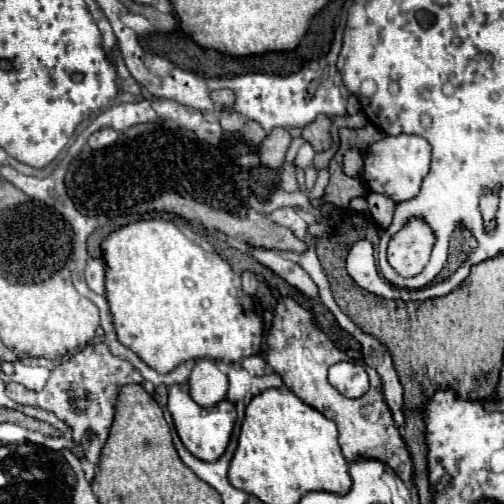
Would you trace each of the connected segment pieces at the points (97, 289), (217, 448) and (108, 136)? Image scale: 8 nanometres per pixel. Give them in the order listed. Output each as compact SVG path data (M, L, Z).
M88 259L88 265L86 265L86 283L98 295L104 295L104 291L106 291L104 275L106 275L104 259Z
M180 383L180 385L172 385L168 389L168 411L174 419L174 427L178 431L178 437L182 439L184 447L198 459L202 461L216 461L228 441L230 441L230 433L236 421L236 407L230 401L220 401L220 405L214 405L210 409L204 409L200 405L196 405L188 393L188 385Z
M102 129L102 131L94 133L94 135L88 139L88 145L94 147L94 149L102 149L102 147L112 145L116 139L118 139L118 133L116 133L114 129Z

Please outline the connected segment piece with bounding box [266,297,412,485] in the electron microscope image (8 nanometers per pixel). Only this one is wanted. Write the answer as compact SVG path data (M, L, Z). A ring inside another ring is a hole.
M284 297L278 301L278 307L274 311L274 323L268 331L268 353L266 361L268 365L282 377L284 385L300 397L306 405L318 409L324 417L336 421L338 425L338 441L342 447L342 455L352 463L358 459L378 459L392 467L398 477L410 485L412 481L412 461L410 453L406 449L406 443L402 441L398 429L394 427L392 413L384 401L382 395L382 383L378 373L366 365L366 373L370 377L370 389L366 395L358 399L348 399L340 395L326 379L326 371L336 361L344 361L346 355L334 347L334 343L326 337L324 331L318 329L312 311L300 307L294 299Z

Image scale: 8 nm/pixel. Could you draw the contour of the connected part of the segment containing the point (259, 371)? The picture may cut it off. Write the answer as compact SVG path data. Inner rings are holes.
M248 357L244 359L242 367L252 373L252 375L264 375L264 367L266 367L266 361L262 357Z

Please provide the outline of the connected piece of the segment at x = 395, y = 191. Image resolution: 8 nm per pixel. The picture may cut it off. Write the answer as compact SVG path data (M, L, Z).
M386 135L384 139L370 145L368 153L364 157L362 179L370 187L370 191L382 193L390 197L394 203L408 201L416 197L420 191L422 179L430 171L430 157L432 147L430 143L420 135Z

